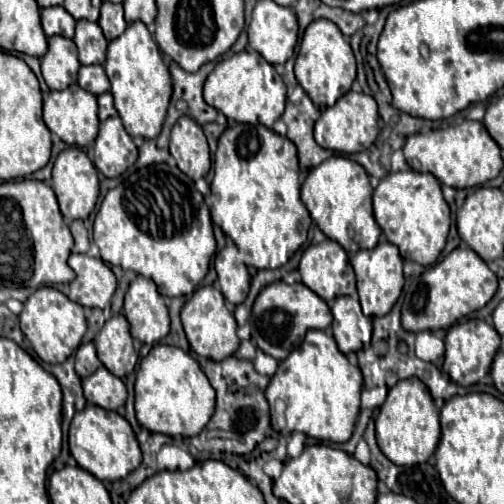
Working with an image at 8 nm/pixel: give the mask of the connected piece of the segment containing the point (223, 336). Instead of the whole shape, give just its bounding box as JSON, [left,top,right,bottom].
[180,285,240,361]

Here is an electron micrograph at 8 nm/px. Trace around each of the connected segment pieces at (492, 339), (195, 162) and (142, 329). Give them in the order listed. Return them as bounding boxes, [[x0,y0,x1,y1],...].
[[442,319,500,385],[170,115,210,179],[123,275,171,345]]

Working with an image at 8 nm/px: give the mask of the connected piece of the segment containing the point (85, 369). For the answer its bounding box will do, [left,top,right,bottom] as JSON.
[76,343,100,379]

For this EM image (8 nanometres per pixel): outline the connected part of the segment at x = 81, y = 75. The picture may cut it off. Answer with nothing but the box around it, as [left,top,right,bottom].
[78,65,110,95]

